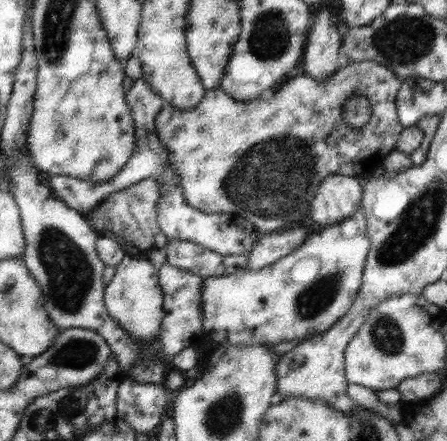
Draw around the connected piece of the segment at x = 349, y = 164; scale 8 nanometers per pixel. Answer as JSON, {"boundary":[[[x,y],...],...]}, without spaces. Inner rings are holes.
{"boundary":[[[350,61],[331,75],[329,80],[317,82],[313,78],[309,78],[309,75],[304,73],[298,74],[297,77],[289,79],[273,93],[261,95],[257,99],[248,99],[247,101],[233,99],[220,87],[215,90],[209,89],[206,90],[203,99],[201,99],[198,105],[192,108],[181,109],[173,107],[169,103],[163,104],[154,121],[154,133],[158,135],[159,141],[168,149],[168,161],[170,161],[170,165],[178,173],[178,185],[182,189],[182,195],[184,195],[186,203],[206,214],[237,214],[249,220],[258,231],[267,234],[270,231],[275,231],[291,224],[295,225],[298,221],[303,221],[305,217],[310,217],[311,206],[309,202],[315,197],[319,184],[328,175],[338,173],[339,175],[348,175],[349,177],[359,177],[366,175],[366,173],[371,174],[376,171],[377,167],[381,166],[384,157],[387,157],[394,150],[398,137],[404,128],[399,121],[396,104],[396,95],[402,85],[402,80],[390,69],[387,69],[384,65],[379,65],[376,61]],[[353,94],[365,96],[371,106],[370,120],[360,129],[349,127],[342,118],[342,105]]]}

